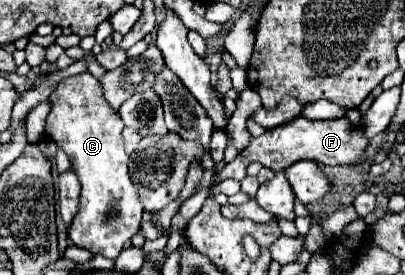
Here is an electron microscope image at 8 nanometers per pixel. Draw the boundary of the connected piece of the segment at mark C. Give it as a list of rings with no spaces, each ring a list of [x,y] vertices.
[[[88,71],[58,83],[50,101],[52,111],[46,119],[46,135],[66,151],[82,185],[80,207],[68,235],[76,247],[116,259],[124,249],[124,243],[140,231],[144,213],[136,187],[128,175],[128,153],[124,151],[122,139],[124,123],[120,123],[118,113],[104,103],[100,83]]]

